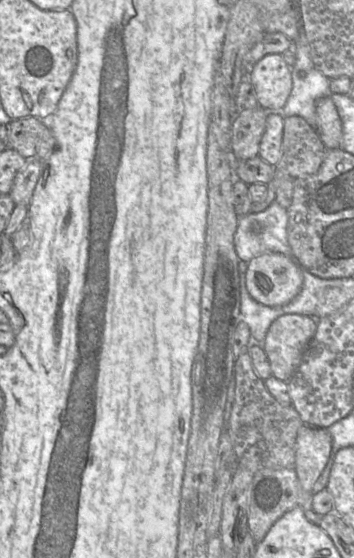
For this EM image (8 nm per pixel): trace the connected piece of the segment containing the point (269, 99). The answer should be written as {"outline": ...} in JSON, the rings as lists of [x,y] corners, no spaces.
{"outline":[[[268,54],[253,65],[248,79],[255,89],[258,106],[281,111],[292,90],[291,68],[281,54]]]}

